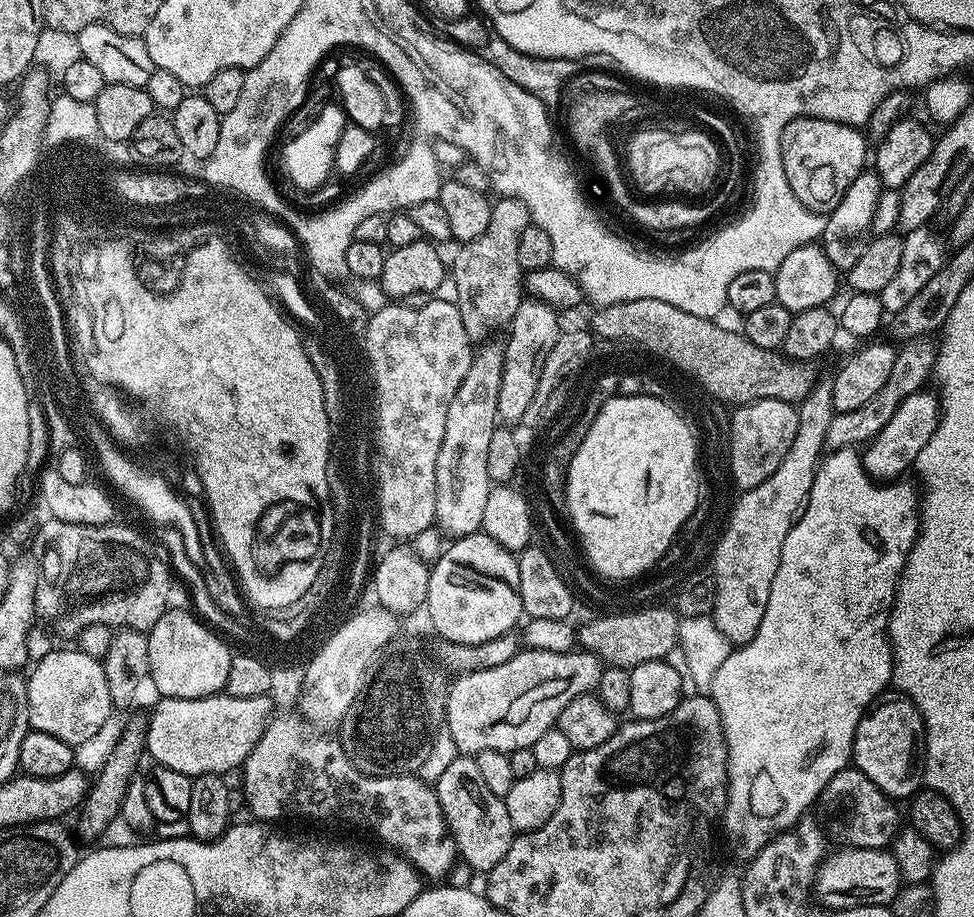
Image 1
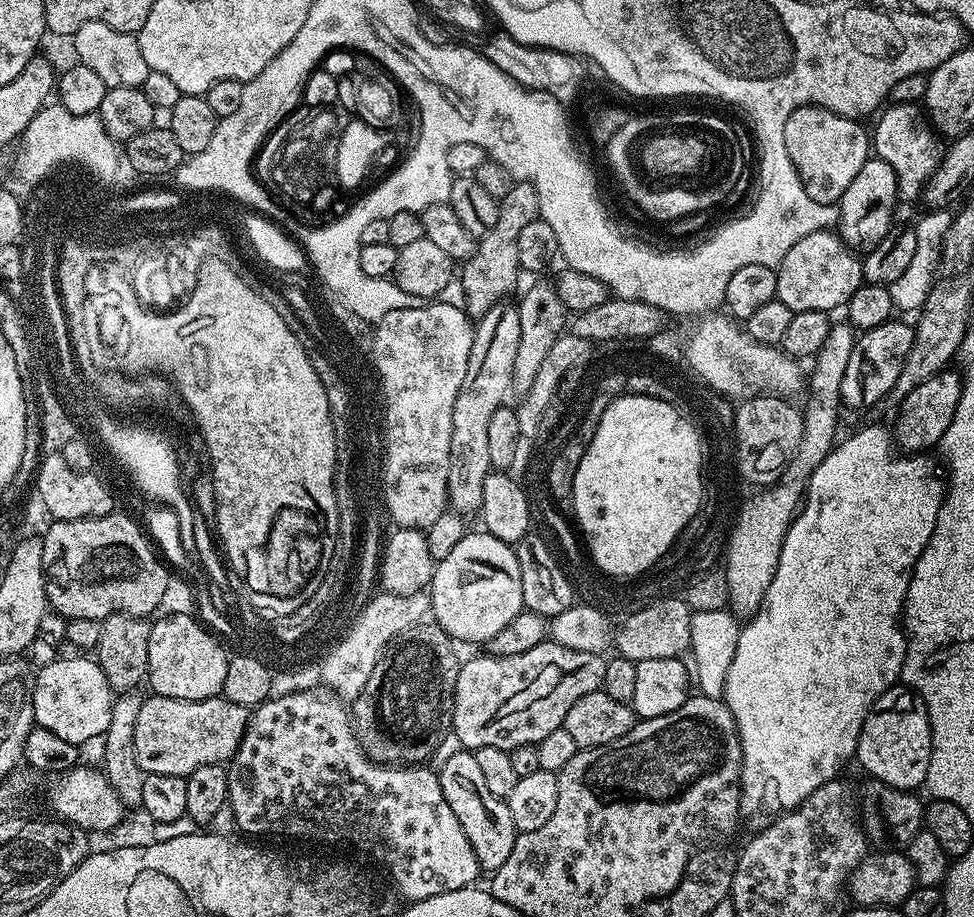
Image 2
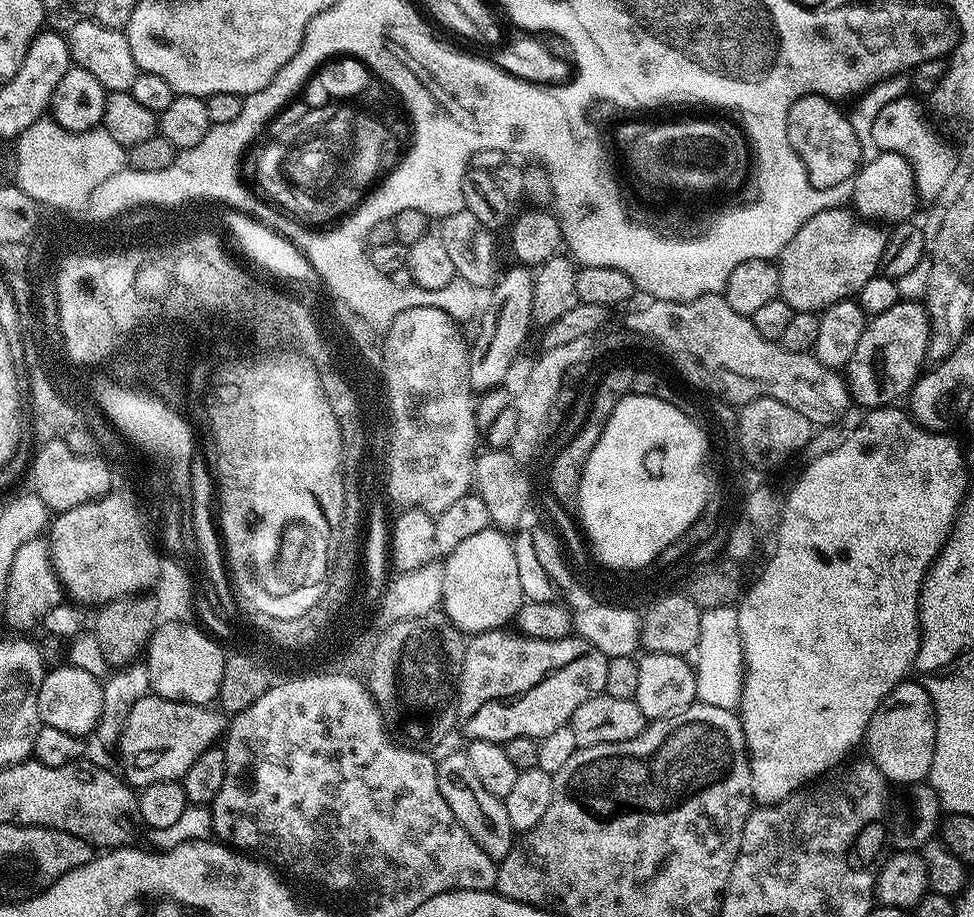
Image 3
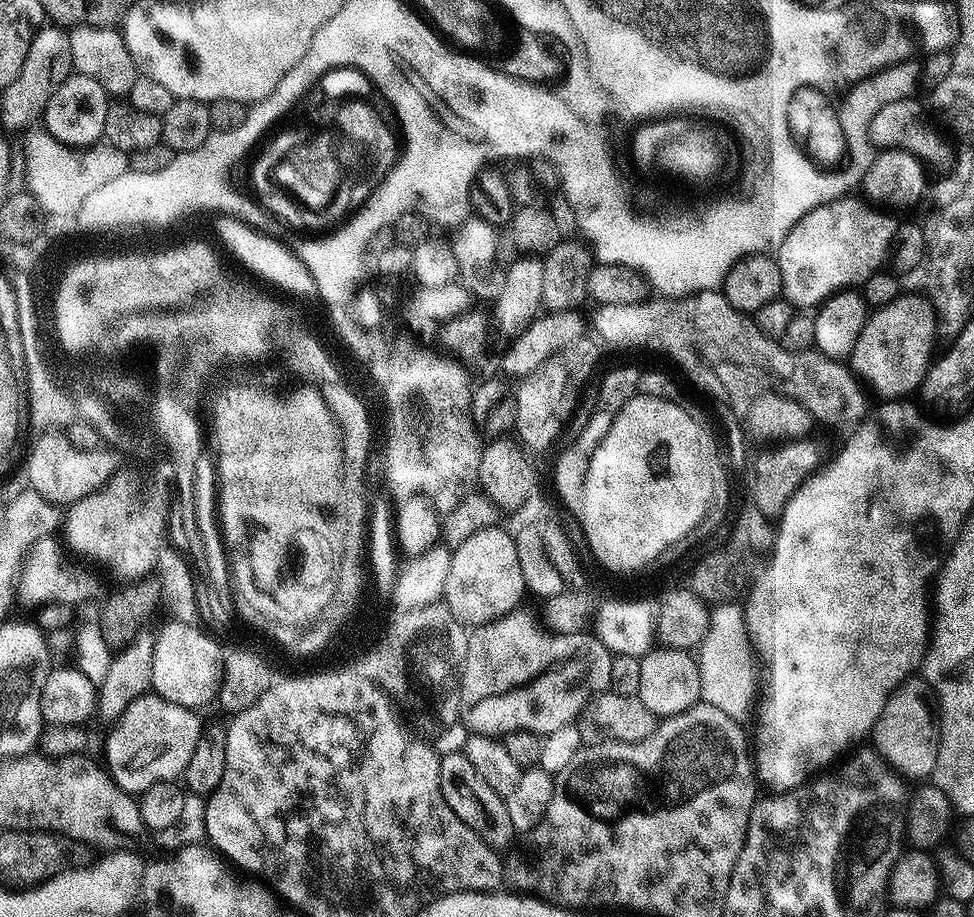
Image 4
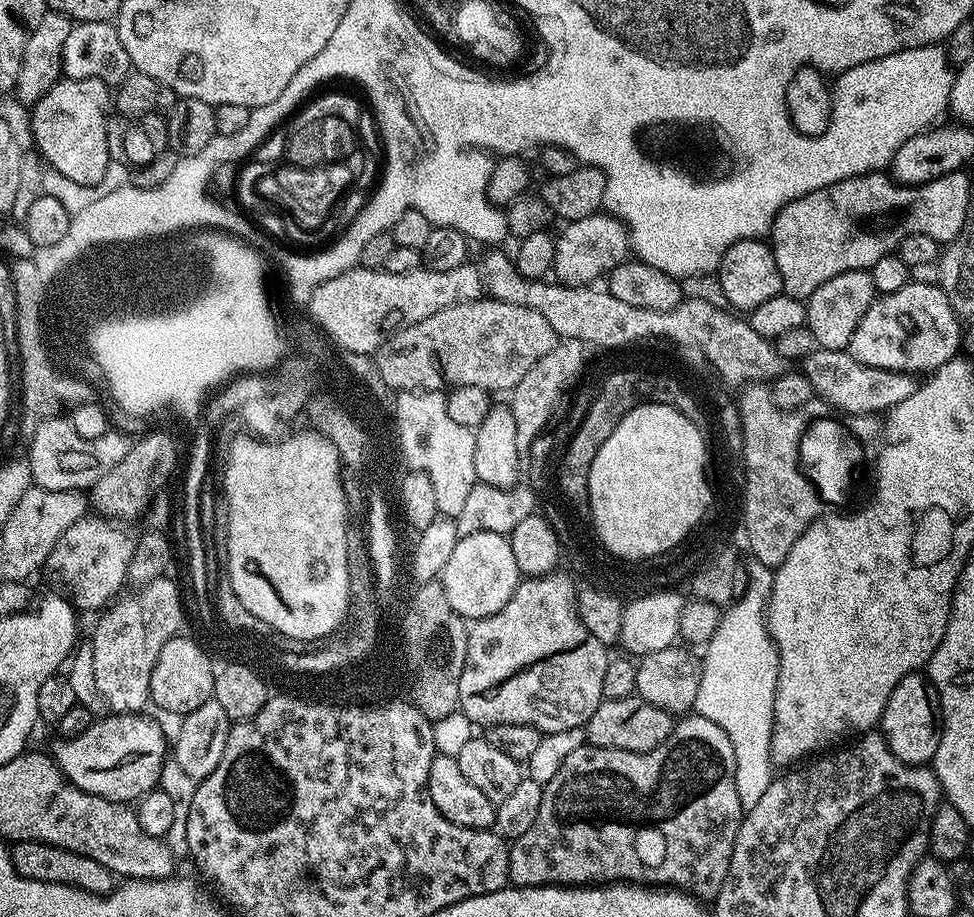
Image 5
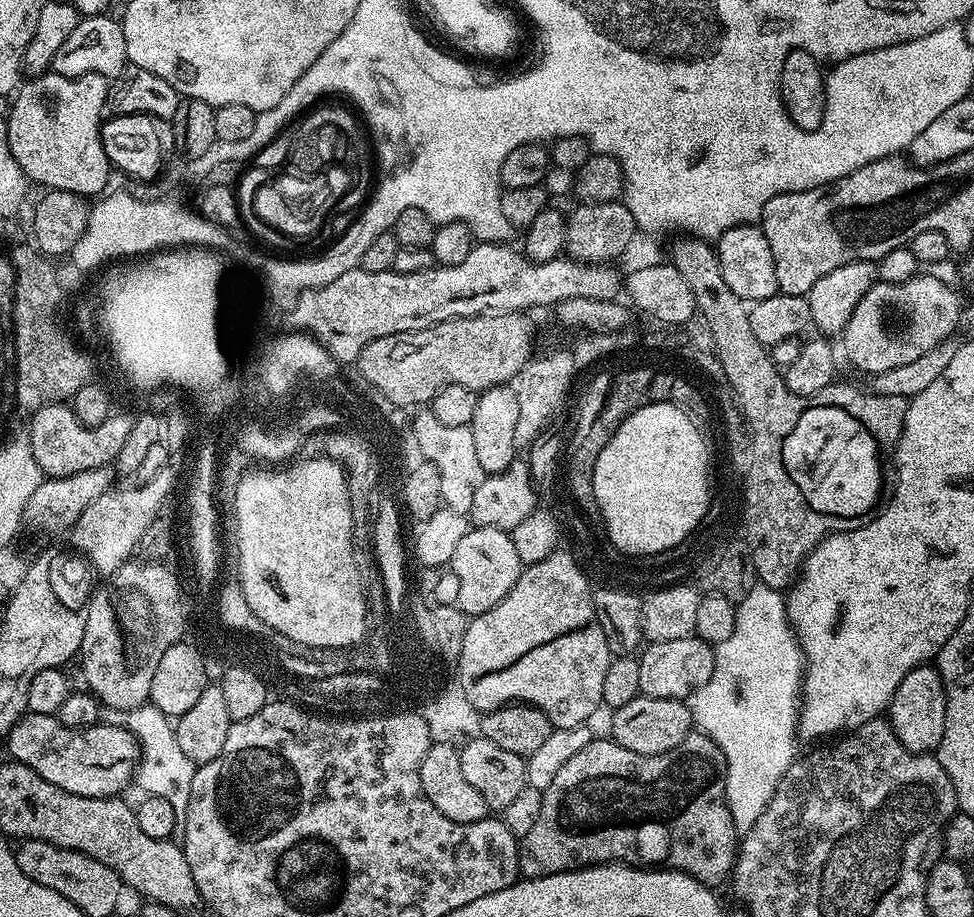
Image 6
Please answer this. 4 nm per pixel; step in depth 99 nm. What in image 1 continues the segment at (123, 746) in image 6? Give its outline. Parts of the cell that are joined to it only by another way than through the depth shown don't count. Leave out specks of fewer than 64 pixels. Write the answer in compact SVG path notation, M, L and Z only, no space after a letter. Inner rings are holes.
M217 694L198 698L197 700L157 699L152 718L146 722L146 752L153 756L156 764L166 766L170 770L178 770L178 774L186 774L193 778L206 774L229 774L243 765L244 759L254 750L254 746L262 738L273 719L271 695L258 698L234 698L227 694Z

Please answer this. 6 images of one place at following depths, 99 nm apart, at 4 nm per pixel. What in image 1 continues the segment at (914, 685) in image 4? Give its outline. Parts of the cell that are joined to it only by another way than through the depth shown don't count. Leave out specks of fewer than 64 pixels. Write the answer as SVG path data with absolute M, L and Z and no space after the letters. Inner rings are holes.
M899 694L881 696L858 722L851 763L887 796L915 796L924 779L924 720L914 702Z

